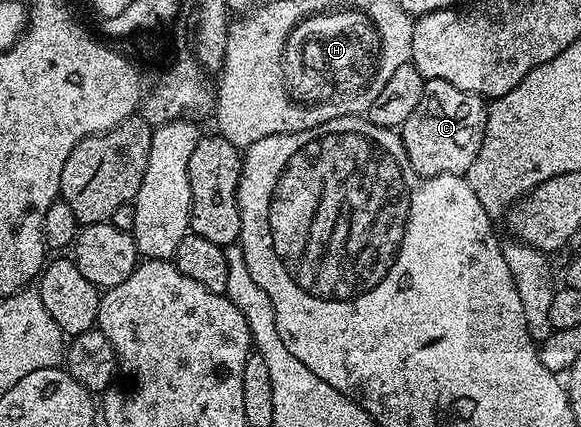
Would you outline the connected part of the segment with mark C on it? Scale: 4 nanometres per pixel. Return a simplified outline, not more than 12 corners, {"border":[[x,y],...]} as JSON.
{"border":[[426,80],[399,126],[421,177],[468,174],[486,98]]}

